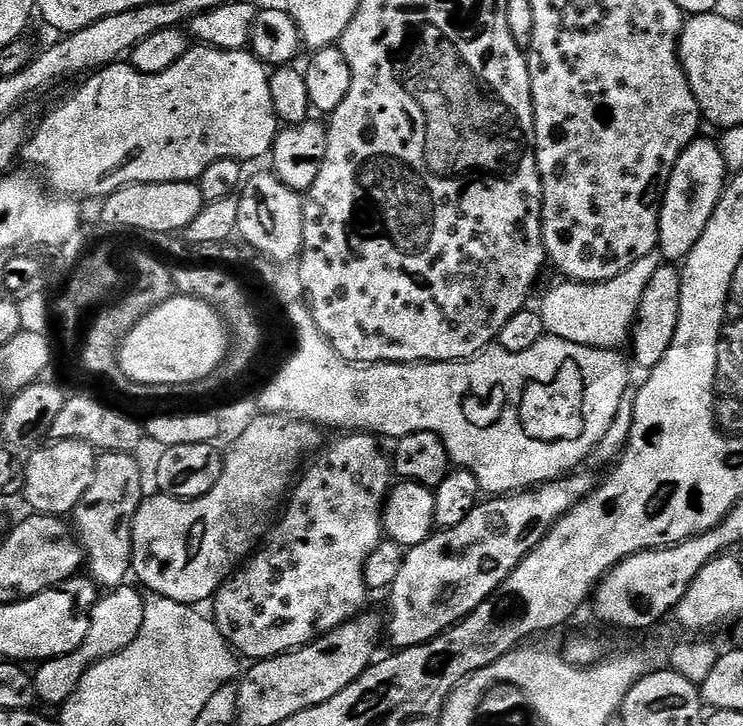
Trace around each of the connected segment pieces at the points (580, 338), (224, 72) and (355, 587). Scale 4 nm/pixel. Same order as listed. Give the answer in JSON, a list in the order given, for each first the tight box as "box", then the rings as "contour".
[{"box":[538,252,662,349],"contour":[[[656,252],[638,258],[634,266],[622,270],[614,278],[597,284],[577,284],[559,282],[540,300],[538,311],[544,331],[548,336],[556,336],[566,342],[574,342],[591,348],[619,349],[620,343],[629,339],[633,324],[636,323],[638,302],[642,302],[642,293],[646,290],[654,270],[662,263]]]},{"box":[22,46,278,198],"contour":[[[207,46],[189,47],[188,53],[178,62],[174,62],[174,66],[170,66],[170,70],[162,70],[162,74],[142,74],[128,62],[109,64],[91,73],[83,81],[85,84],[73,96],[66,97],[53,112],[48,112],[41,118],[37,128],[35,125],[31,129],[28,139],[24,141],[22,160],[25,160],[30,167],[37,168],[46,184],[46,179],[48,179],[47,187],[61,197],[97,196],[97,198],[103,198],[127,184],[157,184],[158,182],[182,182],[183,180],[196,182],[210,165],[219,160],[247,162],[247,160],[260,160],[263,156],[265,159],[271,153],[272,144],[276,141],[278,131],[274,102],[270,98],[269,75],[269,69],[258,57],[253,56],[251,51],[235,52],[234,50],[222,50]]]},{"box":[210,431,394,661],"contour":[[[358,431],[337,436],[340,436],[337,440],[332,440],[329,444],[327,441],[321,447],[318,455],[311,461],[311,463],[313,462],[312,465],[309,463],[303,469],[303,472],[305,471],[304,477],[302,477],[302,472],[299,479],[295,481],[294,487],[291,489],[290,495],[283,505],[282,515],[275,521],[270,535],[263,541],[259,551],[247,563],[237,568],[229,576],[228,581],[216,591],[216,595],[211,601],[210,607],[212,607],[212,612],[210,611],[210,616],[216,622],[216,629],[223,634],[226,642],[241,657],[249,656],[249,661],[265,660],[271,656],[280,656],[283,652],[292,652],[296,648],[306,646],[311,640],[316,640],[318,637],[326,635],[330,630],[342,626],[346,621],[354,619],[354,617],[359,616],[361,612],[365,611],[367,604],[364,603],[368,600],[370,589],[364,581],[364,567],[366,566],[366,558],[370,558],[370,554],[380,545],[382,539],[382,501],[387,497],[390,489],[393,487],[394,472],[390,467],[390,460],[386,452],[384,456],[383,450],[380,449],[381,441],[377,437]]]}]

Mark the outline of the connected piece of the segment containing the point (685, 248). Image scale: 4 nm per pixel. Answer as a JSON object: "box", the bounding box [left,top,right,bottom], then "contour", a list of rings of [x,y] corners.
{"box":[658,138,726,262],"contour":[[[697,138],[690,146],[686,146],[686,150],[682,150],[662,189],[658,252],[668,262],[683,262],[688,259],[698,238],[702,238],[726,187],[726,169],[719,143],[715,139],[704,139]]]}

